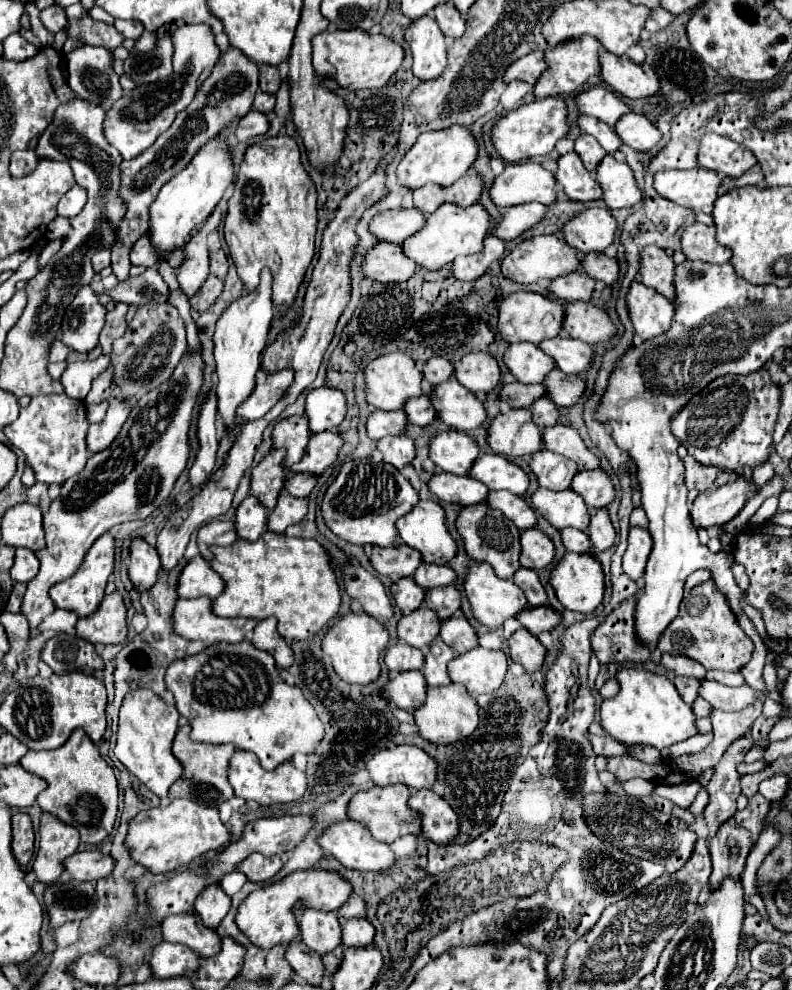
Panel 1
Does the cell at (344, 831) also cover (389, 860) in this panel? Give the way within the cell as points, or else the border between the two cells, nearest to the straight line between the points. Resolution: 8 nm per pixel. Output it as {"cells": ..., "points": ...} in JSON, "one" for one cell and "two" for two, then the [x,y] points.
{"cells":"one","points":[[361,854]]}

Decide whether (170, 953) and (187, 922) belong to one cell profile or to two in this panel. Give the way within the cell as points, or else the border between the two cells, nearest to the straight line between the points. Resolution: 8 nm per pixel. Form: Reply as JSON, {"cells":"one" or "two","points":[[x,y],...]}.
{"cells":"two","points":[[163,940],[167,942],[184,944],[185,946],[189,946],[189,948],[191,948],[193,952],[196,952],[202,959]]}

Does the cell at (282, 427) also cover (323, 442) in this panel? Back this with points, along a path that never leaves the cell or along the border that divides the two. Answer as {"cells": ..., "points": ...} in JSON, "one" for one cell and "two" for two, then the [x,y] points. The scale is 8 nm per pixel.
{"cells":"two","points":[[289,469],[293,464],[296,464],[305,455],[305,450],[309,445],[309,440],[311,439],[312,433]]}

